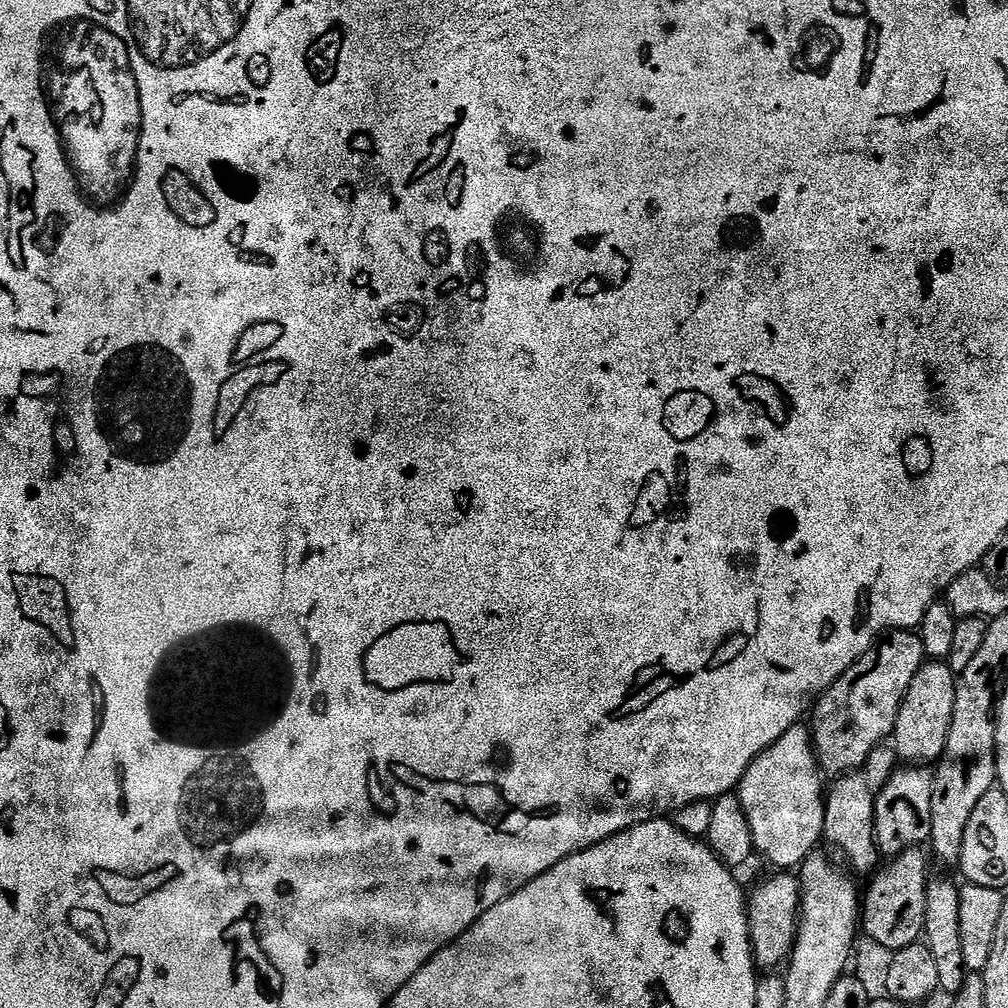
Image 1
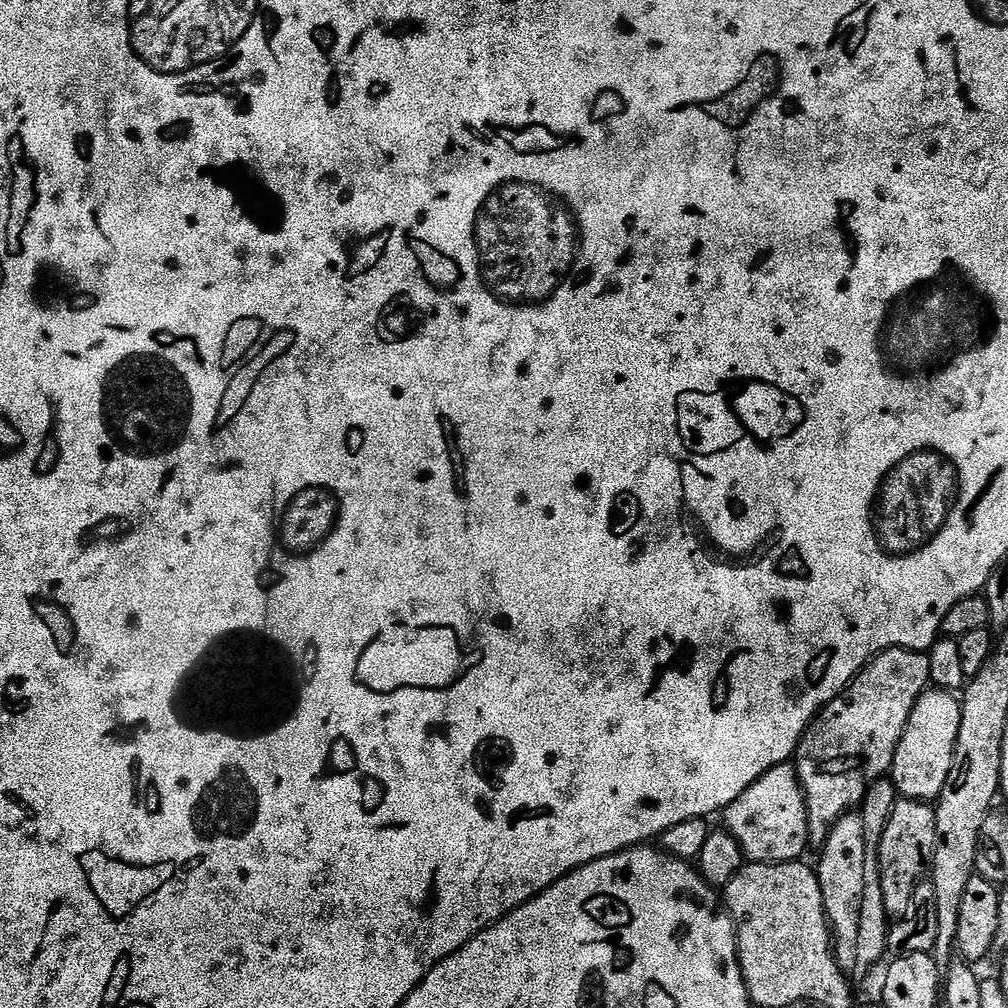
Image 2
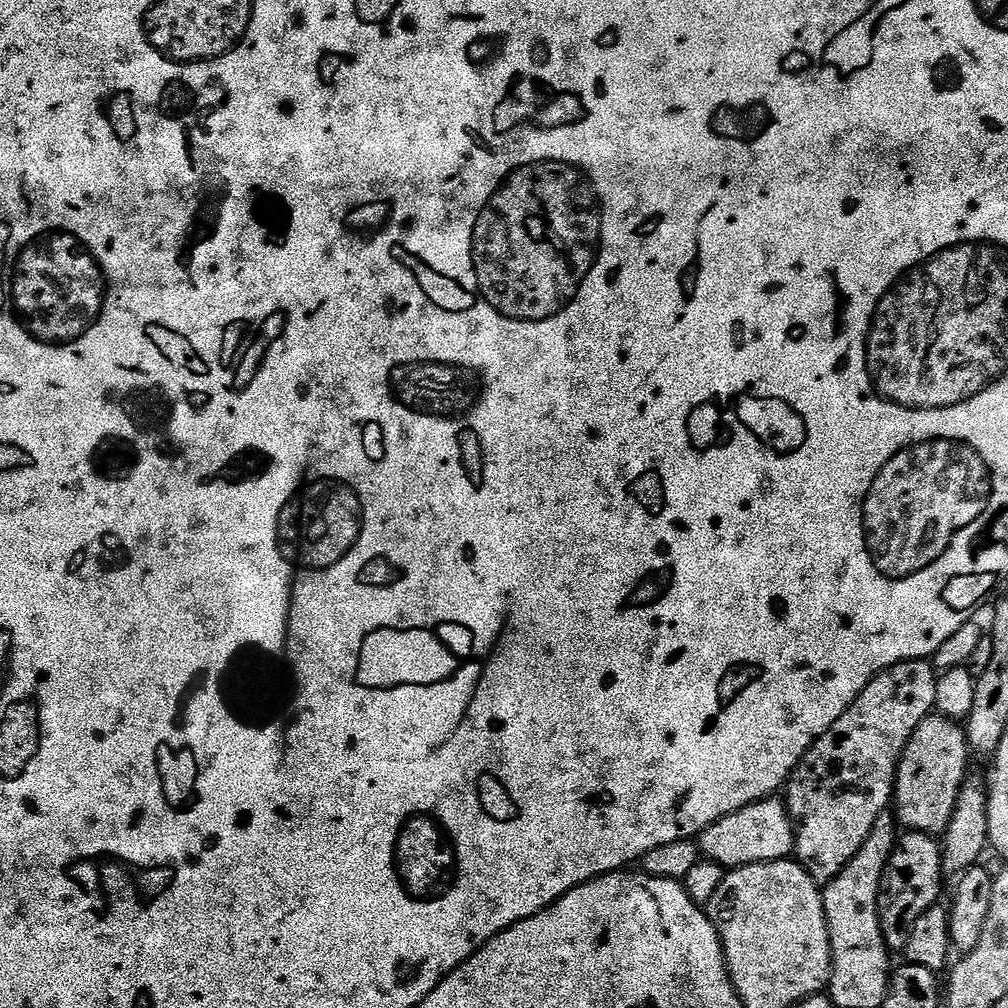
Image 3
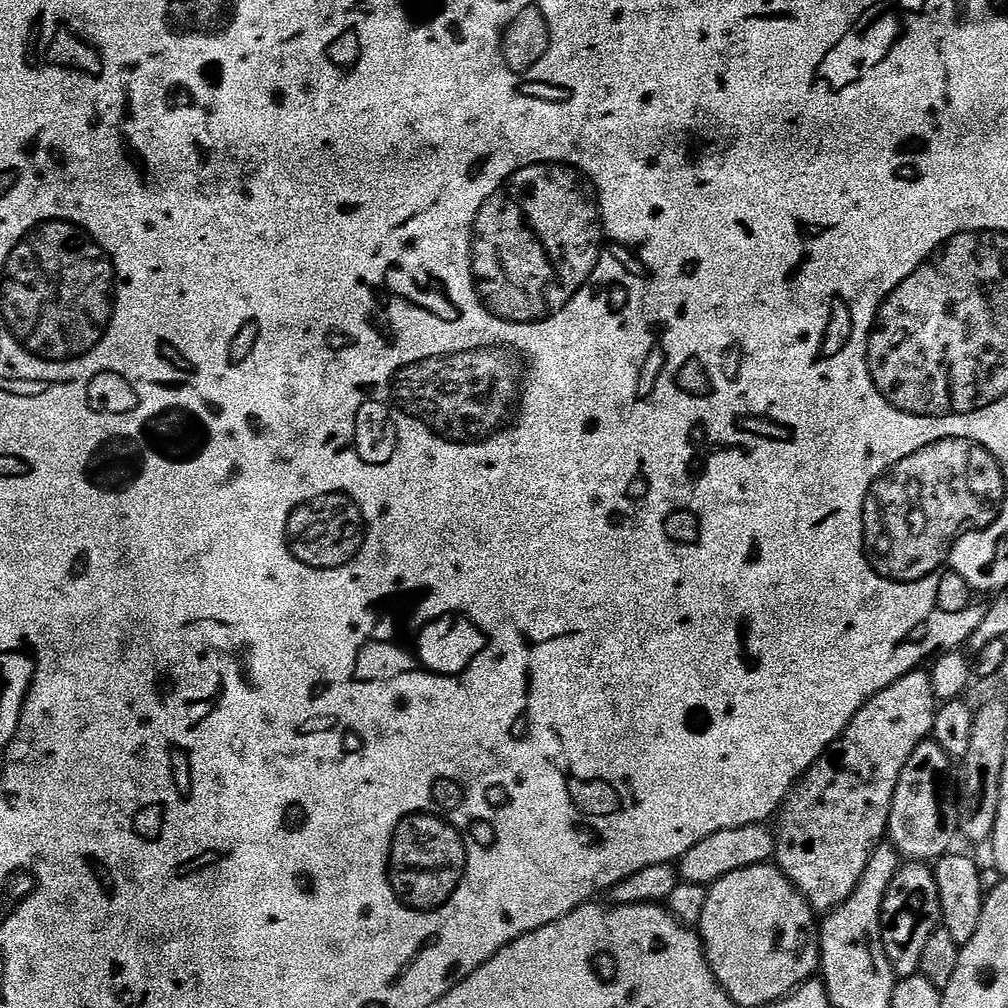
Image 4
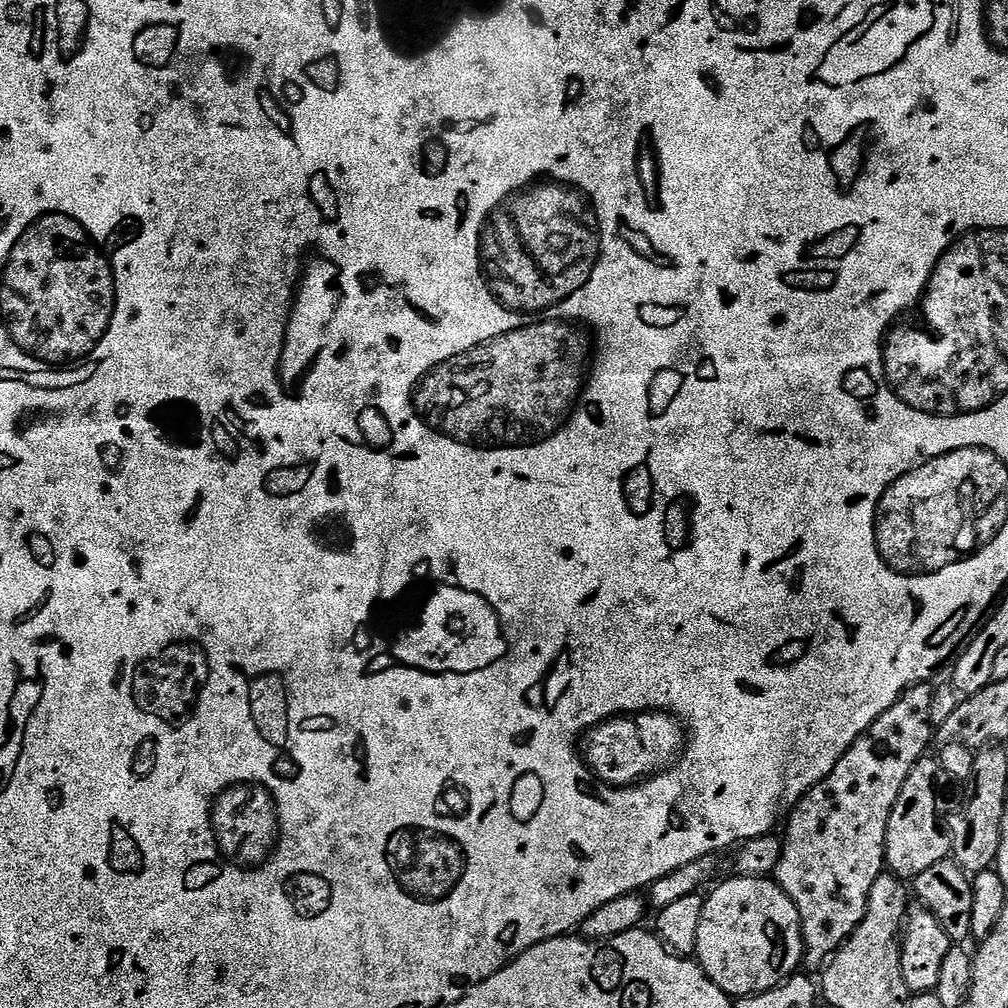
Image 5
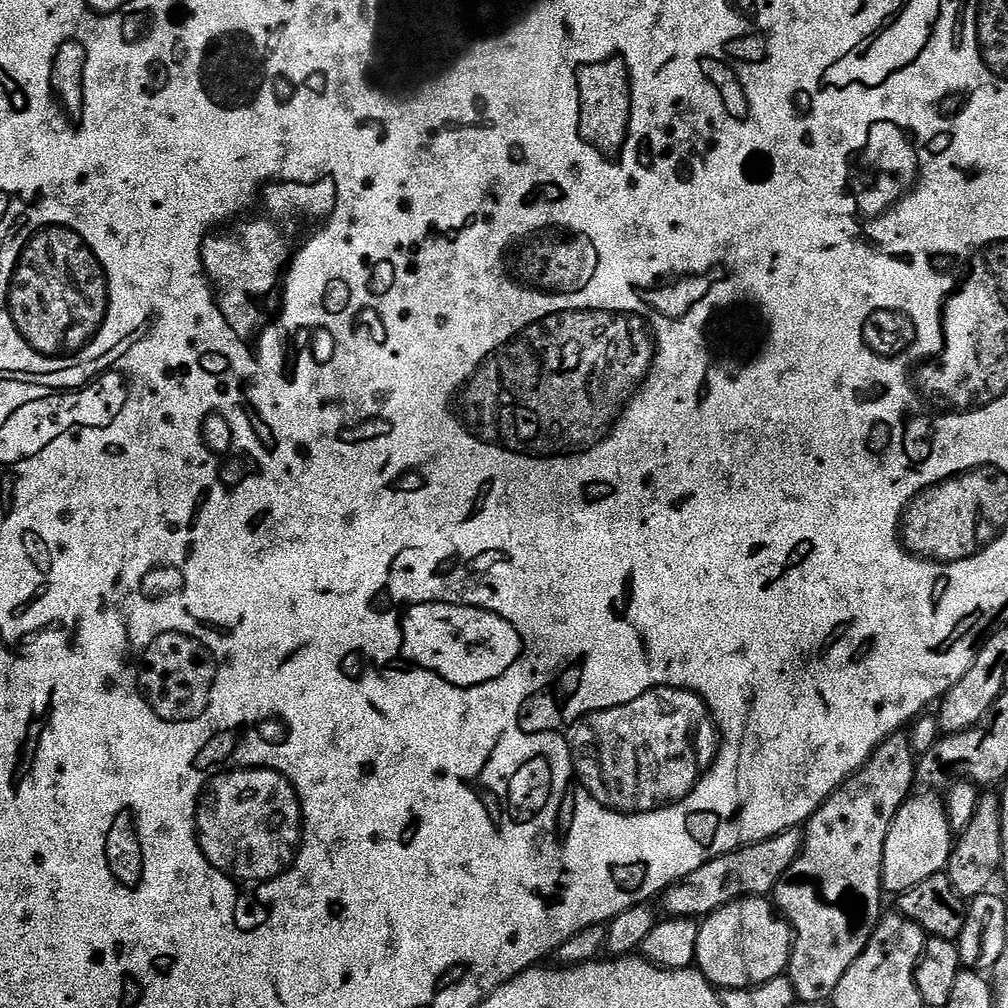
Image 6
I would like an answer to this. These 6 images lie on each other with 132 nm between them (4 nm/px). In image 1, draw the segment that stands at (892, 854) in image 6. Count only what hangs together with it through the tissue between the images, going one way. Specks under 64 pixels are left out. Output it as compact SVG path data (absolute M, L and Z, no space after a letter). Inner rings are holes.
M929 659L914 674L910 690L898 710L896 725L890 740L901 761L912 766L932 766L946 750L946 738L950 734L950 722L954 718L957 673L943 660Z

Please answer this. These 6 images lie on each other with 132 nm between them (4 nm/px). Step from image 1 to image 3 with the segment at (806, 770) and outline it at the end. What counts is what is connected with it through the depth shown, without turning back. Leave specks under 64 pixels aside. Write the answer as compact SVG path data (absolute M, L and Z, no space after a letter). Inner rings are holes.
M780 798L759 800L734 814L726 814L726 818L714 822L705 832L700 833L698 847L703 859L713 860L715 864L721 864L726 870L741 868L747 864L764 864L767 860L789 859L796 847L796 839L792 833L792 819L788 817L785 801Z

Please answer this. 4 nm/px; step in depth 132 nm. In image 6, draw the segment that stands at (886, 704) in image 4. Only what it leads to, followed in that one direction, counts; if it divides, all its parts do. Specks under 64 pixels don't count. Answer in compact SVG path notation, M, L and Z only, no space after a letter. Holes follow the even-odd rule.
M907 735L888 736L872 752L868 763L858 769L849 779L836 788L808 823L803 825L804 844L796 860L786 870L783 878L776 883L774 904L779 915L787 920L792 929L792 953L788 959L786 975L794 986L797 1001L820 1004L831 1001L842 974L866 950L876 922L882 915L882 858L886 846L886 834L896 811L904 805L916 779L917 761Z

